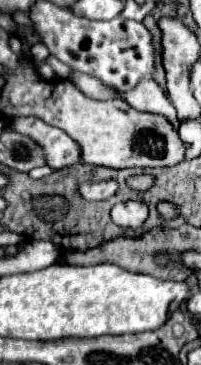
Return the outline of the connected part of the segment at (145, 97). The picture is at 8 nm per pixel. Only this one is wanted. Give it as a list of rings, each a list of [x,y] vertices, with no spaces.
[[[142,79],[134,89],[124,91],[122,99],[136,111],[158,113],[168,117],[174,125],[178,125],[178,117],[172,101],[166,97],[166,93],[160,89],[160,85],[154,79]]]

